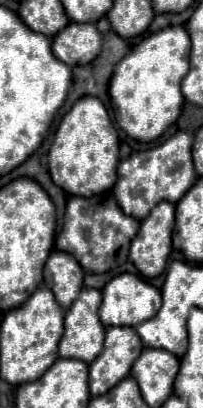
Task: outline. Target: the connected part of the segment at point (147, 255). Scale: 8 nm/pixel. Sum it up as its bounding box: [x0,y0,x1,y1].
[129,203,175,279]

